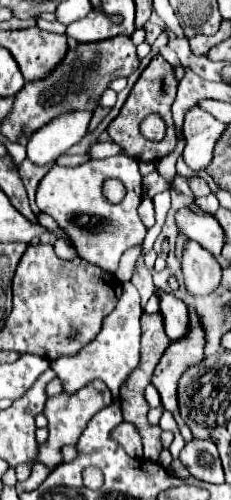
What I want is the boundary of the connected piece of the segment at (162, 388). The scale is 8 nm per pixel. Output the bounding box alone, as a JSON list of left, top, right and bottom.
[152,308,206,442]

